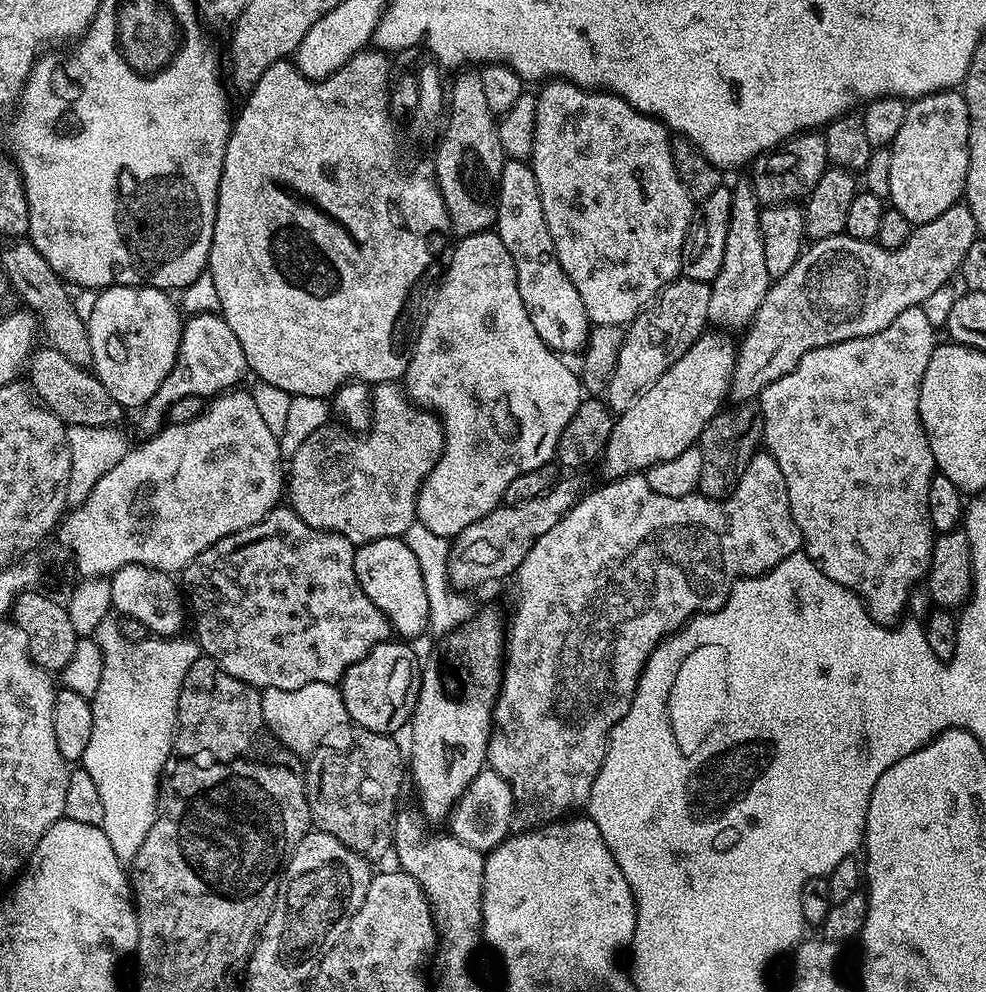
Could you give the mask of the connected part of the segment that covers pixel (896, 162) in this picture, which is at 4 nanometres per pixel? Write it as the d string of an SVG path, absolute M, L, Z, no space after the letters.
M949 90L947 92L931 92L929 96L920 96L917 100L911 101L906 110L906 119L903 120L902 126L898 130L898 138L890 145L892 157L890 158L890 190L887 199L891 207L896 208L908 219L914 226L929 224L938 214L946 214L950 206L961 203L964 187L966 186L966 174L968 173L968 139L970 138L970 118L968 117L968 107L964 101L963 95L959 91Z

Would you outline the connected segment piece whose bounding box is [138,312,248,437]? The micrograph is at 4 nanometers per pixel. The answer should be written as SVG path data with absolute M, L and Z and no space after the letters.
M203 312L197 316L188 316L183 321L178 354L166 382L162 382L162 386L158 386L158 390L149 398L147 404L139 409L138 416L140 416L140 428L144 431L143 435L145 437L155 436L161 428L165 427L168 408L174 406L174 402L178 402L178 398L190 398L191 396L215 398L235 389L239 385L236 383L243 376L246 376L247 372L246 354L242 354L242 346L238 346L238 338L234 338L234 330L230 330L230 326L225 322L223 316L214 312Z

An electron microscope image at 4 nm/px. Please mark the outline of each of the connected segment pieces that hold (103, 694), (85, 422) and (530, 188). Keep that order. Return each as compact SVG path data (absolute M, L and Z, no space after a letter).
M112 614L98 622L94 639L102 650L102 682L98 685L98 694L91 699L94 728L90 730L90 742L84 751L82 766L90 778L94 778L94 786L98 786L104 815L102 827L106 838L110 838L110 846L114 846L114 854L118 854L122 862L130 862L138 854L138 846L146 842L146 834L150 834L150 826L156 817L160 794L156 768L162 770L160 748L168 748L168 738L173 733L173 708L179 691L176 684L182 684L186 670L190 670L194 661L201 659L202 653L200 645L192 638L149 638L130 642L121 634L119 619Z
M50 346L37 347L26 365L27 383L37 400L49 408L65 425L98 426L110 428L119 425L122 409L110 398L106 386L87 368L74 366L63 354Z
M505 159L500 187L496 189L494 231L502 238L502 246L510 250L518 278L518 294L522 294L526 314L530 314L530 323L538 330L538 338L557 354L579 353L588 340L590 321L586 306L582 306L582 294L574 290L574 282L566 278L556 257L531 163Z

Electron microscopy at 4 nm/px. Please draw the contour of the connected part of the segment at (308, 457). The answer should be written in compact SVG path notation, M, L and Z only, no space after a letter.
M399 383L378 384L371 389L371 425L363 434L353 434L347 427L324 424L316 428L296 448L292 469L286 472L286 500L293 512L323 532L345 536L354 546L378 538L403 537L411 524L417 523L416 499L420 484L439 462L444 449L444 428L434 412L413 404Z

